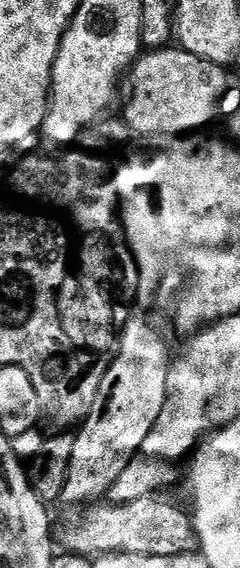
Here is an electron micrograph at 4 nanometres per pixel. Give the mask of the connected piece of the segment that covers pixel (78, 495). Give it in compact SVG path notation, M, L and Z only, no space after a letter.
M132 319L123 324L120 348L114 361L98 385L98 397L90 413L75 432L74 457L70 457L68 480L63 502L68 505L92 505L103 500L114 481L122 477L122 469L140 454L142 441L150 437L162 405L166 405L166 381L170 370L168 343L152 323Z

